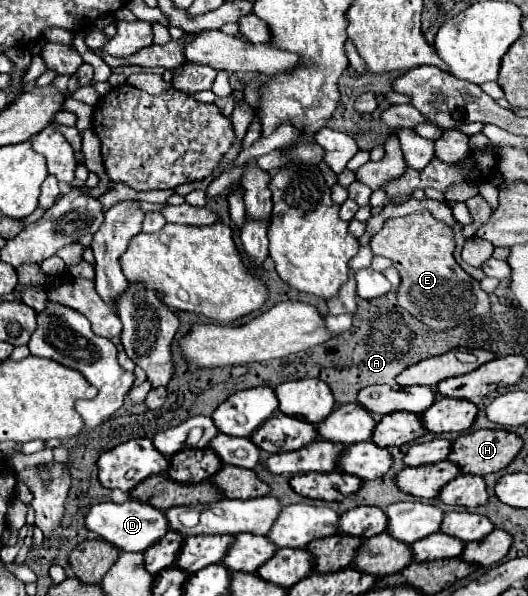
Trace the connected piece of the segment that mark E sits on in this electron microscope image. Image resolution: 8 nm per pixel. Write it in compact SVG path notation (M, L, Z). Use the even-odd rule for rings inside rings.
M428 210L386 220L382 230L370 240L370 248L374 254L392 260L400 272L398 304L432 330L458 326L490 310L490 298L480 288L480 282L468 276L452 256L456 248L452 228L436 220Z

